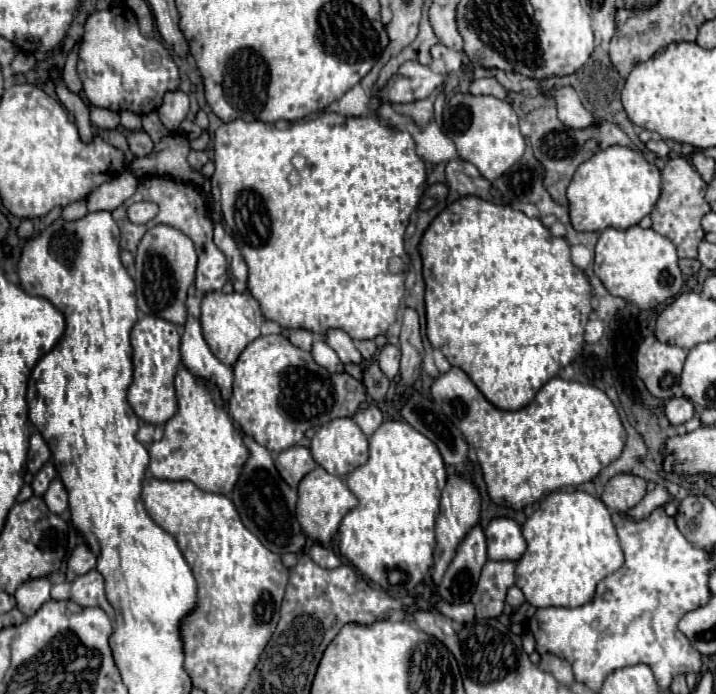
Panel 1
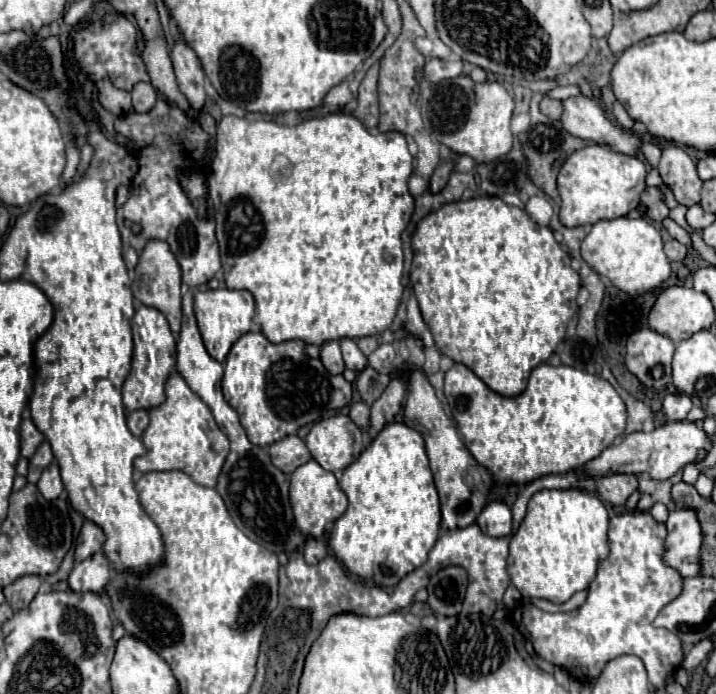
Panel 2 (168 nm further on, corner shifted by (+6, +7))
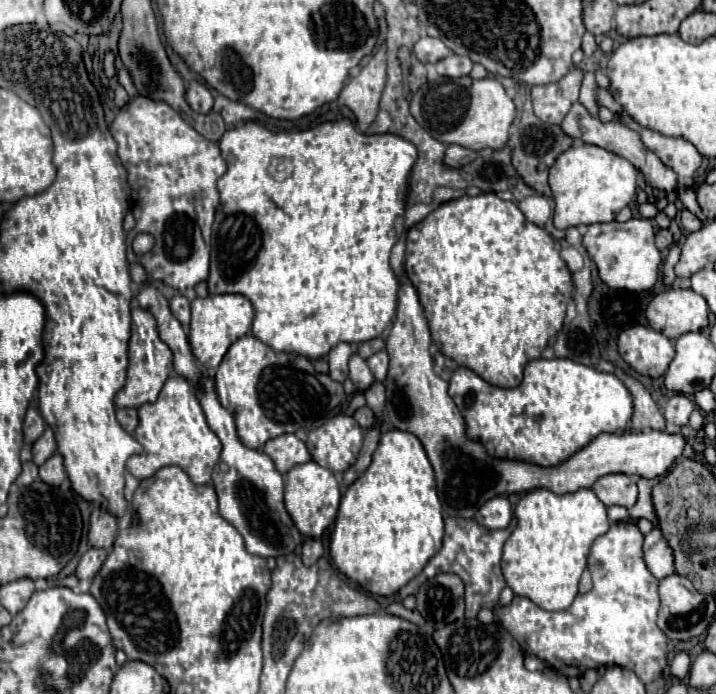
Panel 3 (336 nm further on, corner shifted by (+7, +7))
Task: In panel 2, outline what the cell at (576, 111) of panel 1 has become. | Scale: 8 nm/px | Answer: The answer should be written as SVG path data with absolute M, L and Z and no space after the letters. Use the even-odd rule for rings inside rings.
M571 96L563 100L561 124L565 130L569 130L569 134L583 140L609 144L621 154L635 154L641 144L641 138L615 126L605 116L605 112L587 96Z

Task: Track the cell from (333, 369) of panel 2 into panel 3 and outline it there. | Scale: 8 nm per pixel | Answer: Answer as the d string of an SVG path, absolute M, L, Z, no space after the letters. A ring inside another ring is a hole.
M342 342L336 348L330 350L328 354L328 364L330 364L330 378L336 382L344 382L348 378L348 360L352 356L350 344Z

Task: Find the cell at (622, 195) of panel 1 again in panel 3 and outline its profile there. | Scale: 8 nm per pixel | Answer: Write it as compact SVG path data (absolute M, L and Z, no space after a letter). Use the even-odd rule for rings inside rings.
M576 144L564 150L550 166L548 184L556 202L554 226L560 230L578 224L612 222L624 206L636 200L636 168L626 158L594 144Z

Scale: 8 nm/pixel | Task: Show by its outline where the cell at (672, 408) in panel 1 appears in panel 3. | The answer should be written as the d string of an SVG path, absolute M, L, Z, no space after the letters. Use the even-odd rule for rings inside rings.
M674 394L664 406L664 418L668 424L676 424L682 428L688 424L688 418L694 408L696 406L690 398L686 398L684 394Z

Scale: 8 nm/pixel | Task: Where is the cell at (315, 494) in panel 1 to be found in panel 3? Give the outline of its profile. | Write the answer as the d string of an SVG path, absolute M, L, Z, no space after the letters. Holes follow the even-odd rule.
M314 460L306 462L306 464L298 464L294 466L288 474L286 474L286 490L284 490L284 502L286 502L286 510L292 516L296 528L300 530L300 534L308 536L308 538L320 538L322 532L334 522L336 514L338 514L338 506L340 506L340 484L334 478L334 474L316 464Z

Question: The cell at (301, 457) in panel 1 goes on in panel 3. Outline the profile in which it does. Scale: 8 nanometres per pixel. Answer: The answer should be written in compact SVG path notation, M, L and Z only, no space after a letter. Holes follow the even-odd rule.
M282 434L278 438L270 438L262 450L264 454L272 458L280 474L286 474L292 466L304 464L310 460L310 452L306 444L300 438L296 438L294 434Z

